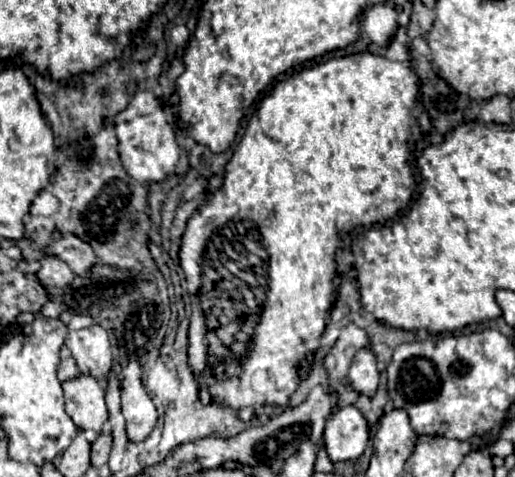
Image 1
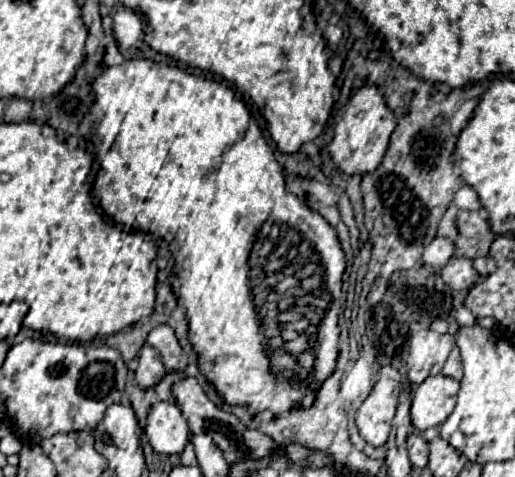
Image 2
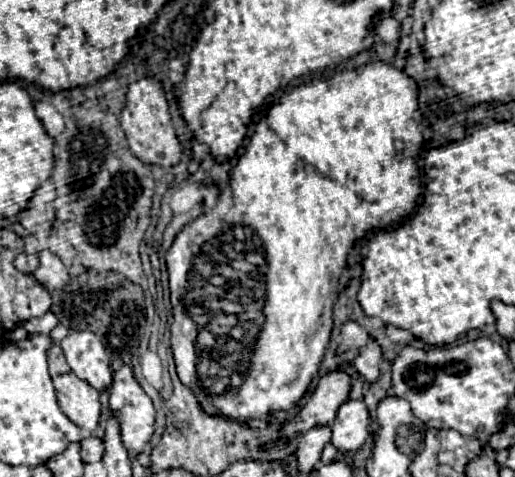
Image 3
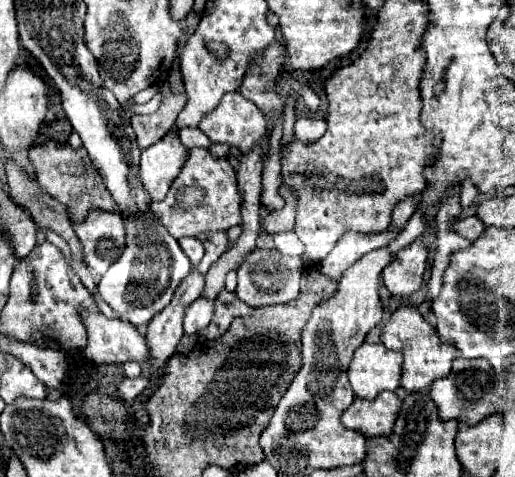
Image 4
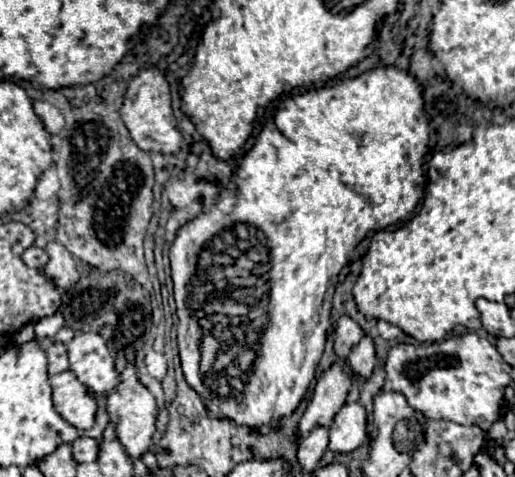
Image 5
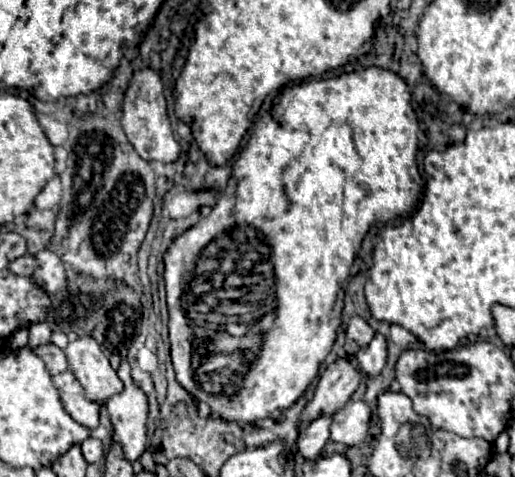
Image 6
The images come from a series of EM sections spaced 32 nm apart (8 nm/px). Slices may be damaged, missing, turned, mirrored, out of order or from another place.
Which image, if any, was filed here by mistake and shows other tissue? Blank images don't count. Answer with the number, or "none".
4

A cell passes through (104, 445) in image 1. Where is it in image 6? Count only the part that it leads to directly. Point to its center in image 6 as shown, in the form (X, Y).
(92, 449)

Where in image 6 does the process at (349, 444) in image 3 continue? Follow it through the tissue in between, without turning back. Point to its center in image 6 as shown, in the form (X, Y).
(349, 427)

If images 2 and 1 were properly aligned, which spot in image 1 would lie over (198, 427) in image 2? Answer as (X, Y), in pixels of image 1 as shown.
(316, 432)

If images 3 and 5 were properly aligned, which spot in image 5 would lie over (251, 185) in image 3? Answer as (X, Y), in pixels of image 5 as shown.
(258, 182)

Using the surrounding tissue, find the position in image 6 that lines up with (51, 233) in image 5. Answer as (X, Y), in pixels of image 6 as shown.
(46, 244)

